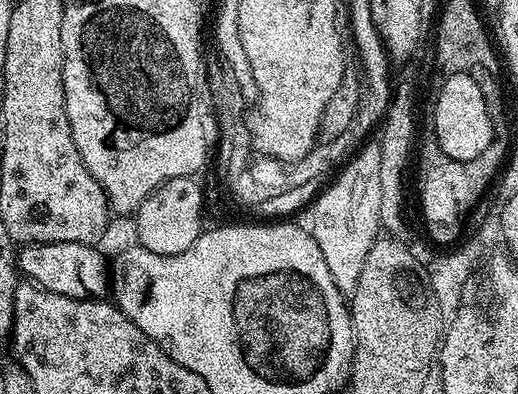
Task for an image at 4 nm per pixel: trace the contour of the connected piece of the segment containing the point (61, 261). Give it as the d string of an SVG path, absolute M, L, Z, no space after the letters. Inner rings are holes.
M78 242L25 244L18 252L18 268L31 283L48 292L69 296L75 300L104 298L110 292L110 264L104 261L99 247Z

